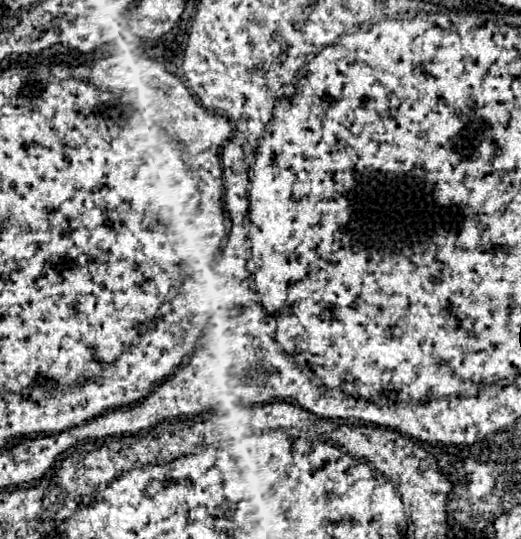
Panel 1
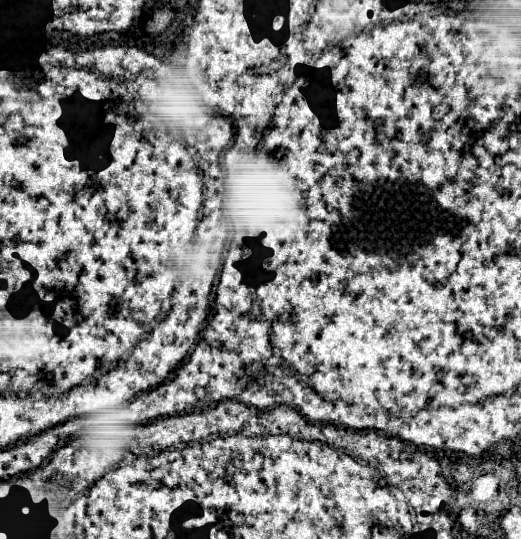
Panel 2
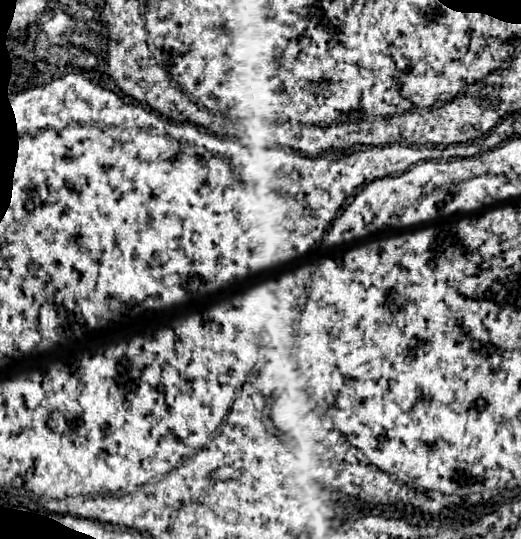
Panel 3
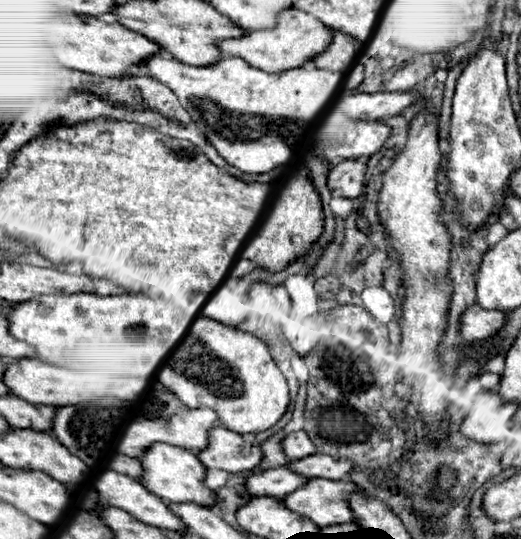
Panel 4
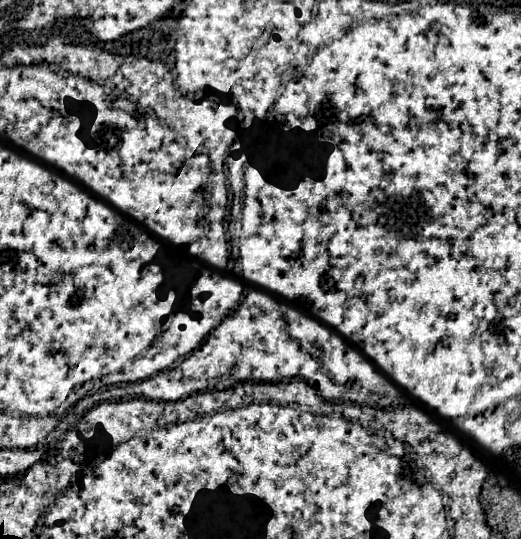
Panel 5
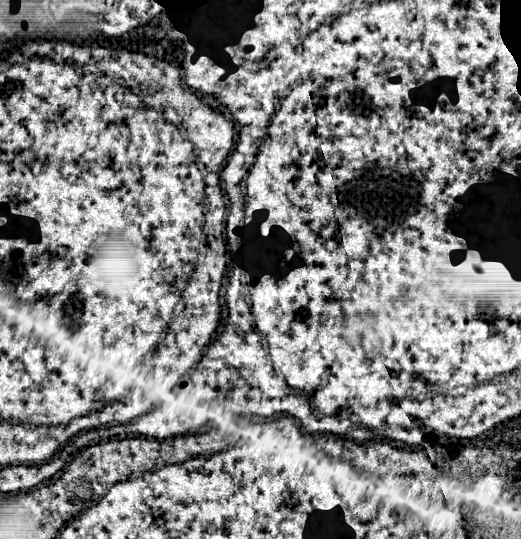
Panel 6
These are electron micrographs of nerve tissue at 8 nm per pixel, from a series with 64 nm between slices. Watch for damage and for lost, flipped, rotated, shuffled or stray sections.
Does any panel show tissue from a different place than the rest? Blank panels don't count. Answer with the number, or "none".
4

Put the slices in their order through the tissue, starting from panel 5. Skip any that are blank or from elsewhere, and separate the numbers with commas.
5, 6, 3, 2, 1

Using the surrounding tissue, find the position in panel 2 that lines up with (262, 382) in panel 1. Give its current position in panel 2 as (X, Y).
(264, 388)

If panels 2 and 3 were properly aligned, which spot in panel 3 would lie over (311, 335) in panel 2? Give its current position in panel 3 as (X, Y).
(229, 231)

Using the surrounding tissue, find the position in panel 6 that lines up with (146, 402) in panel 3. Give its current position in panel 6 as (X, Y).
(338, 91)

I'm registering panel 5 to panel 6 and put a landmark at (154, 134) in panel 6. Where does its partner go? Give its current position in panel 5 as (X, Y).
(143, 141)

